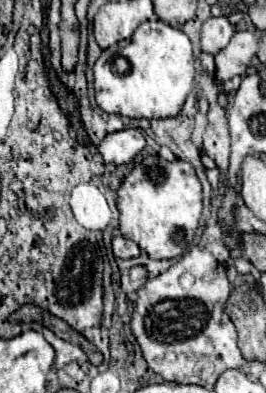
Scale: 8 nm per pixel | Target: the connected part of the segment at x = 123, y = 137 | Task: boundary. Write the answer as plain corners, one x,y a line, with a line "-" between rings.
122,129
122,131
106,135
98,149
106,163
124,165
124,163
130,163
144,147
146,147
146,139
142,131

